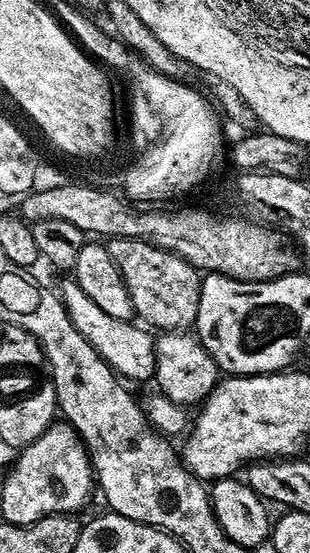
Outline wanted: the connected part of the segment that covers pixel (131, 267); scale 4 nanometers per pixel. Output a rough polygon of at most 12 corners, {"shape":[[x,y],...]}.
{"shape":[[138,238],[107,246],[135,316],[156,331],[195,326],[202,277]]}

